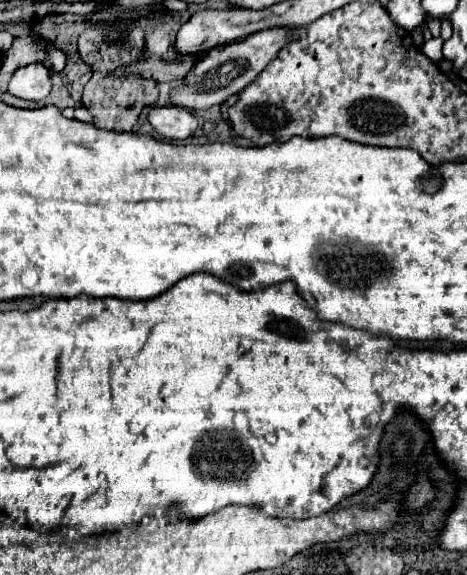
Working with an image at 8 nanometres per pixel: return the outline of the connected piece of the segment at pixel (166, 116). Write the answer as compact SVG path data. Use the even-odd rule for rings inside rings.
M153 105L147 119L159 135L169 139L185 139L197 129L197 117L175 105Z

